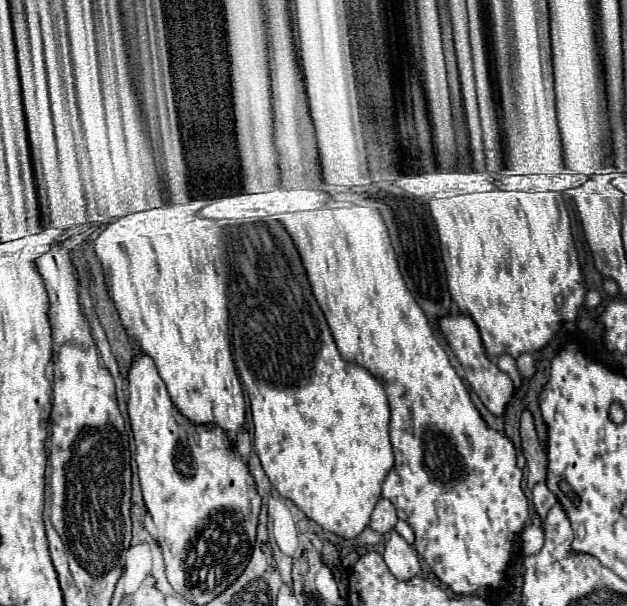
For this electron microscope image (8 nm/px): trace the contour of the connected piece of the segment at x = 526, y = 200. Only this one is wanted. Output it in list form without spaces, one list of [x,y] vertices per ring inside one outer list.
[[[495,189],[489,193],[469,193],[451,199],[431,199],[429,207],[441,241],[451,299],[459,311],[473,315],[489,357],[507,353],[517,359],[523,353],[541,351],[562,326],[570,333],[576,331],[575,319],[586,288],[573,245],[569,213],[561,193]]]

